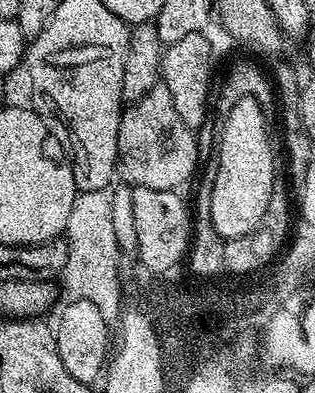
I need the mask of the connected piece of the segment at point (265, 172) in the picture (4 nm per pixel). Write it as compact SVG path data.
M241 98L230 105L227 117L223 120L223 133L219 136L219 164L214 165L216 181L213 182L212 222L217 234L225 241L235 240L239 236L249 234L265 218L265 209L269 207L269 198L273 194L273 182L277 178L275 172L275 152L271 149L271 136L267 133L269 117L261 110L261 106L253 98Z

